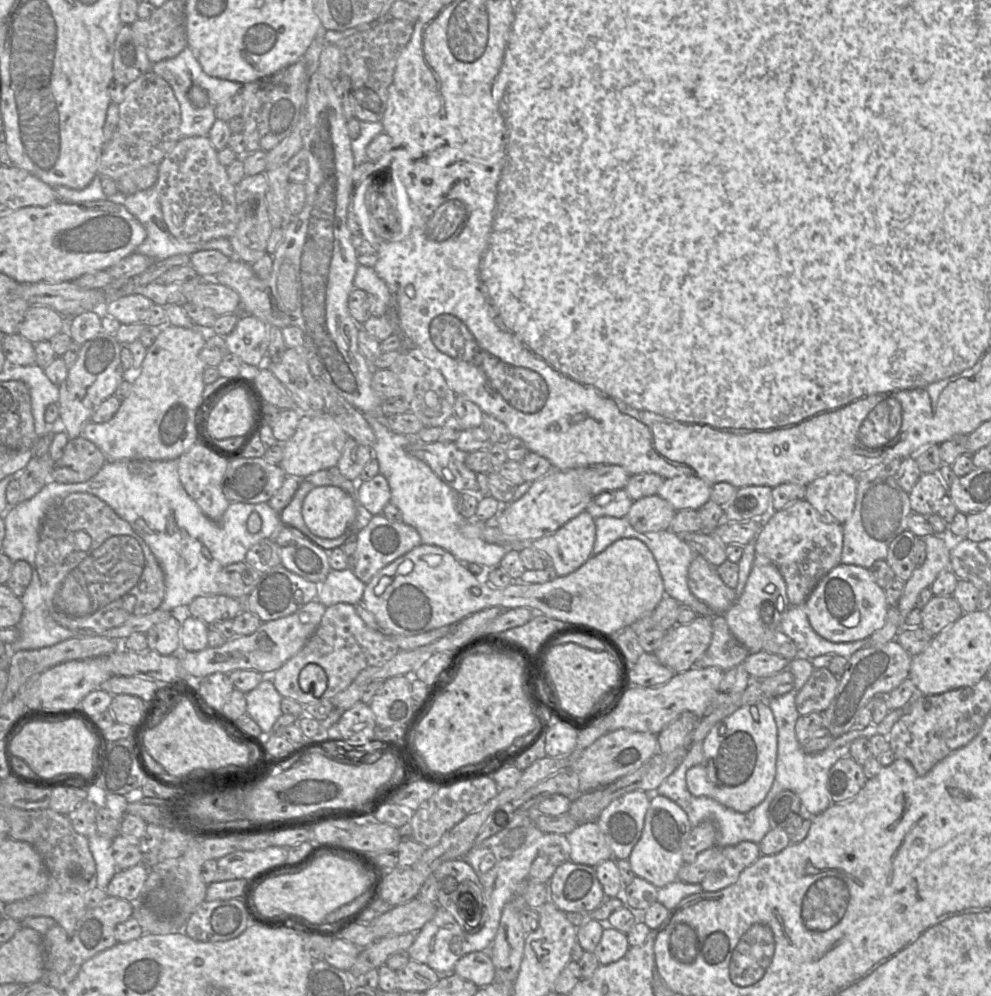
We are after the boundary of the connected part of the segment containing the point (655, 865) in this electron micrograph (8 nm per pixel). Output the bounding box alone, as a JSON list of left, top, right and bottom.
[628,792,692,889]

